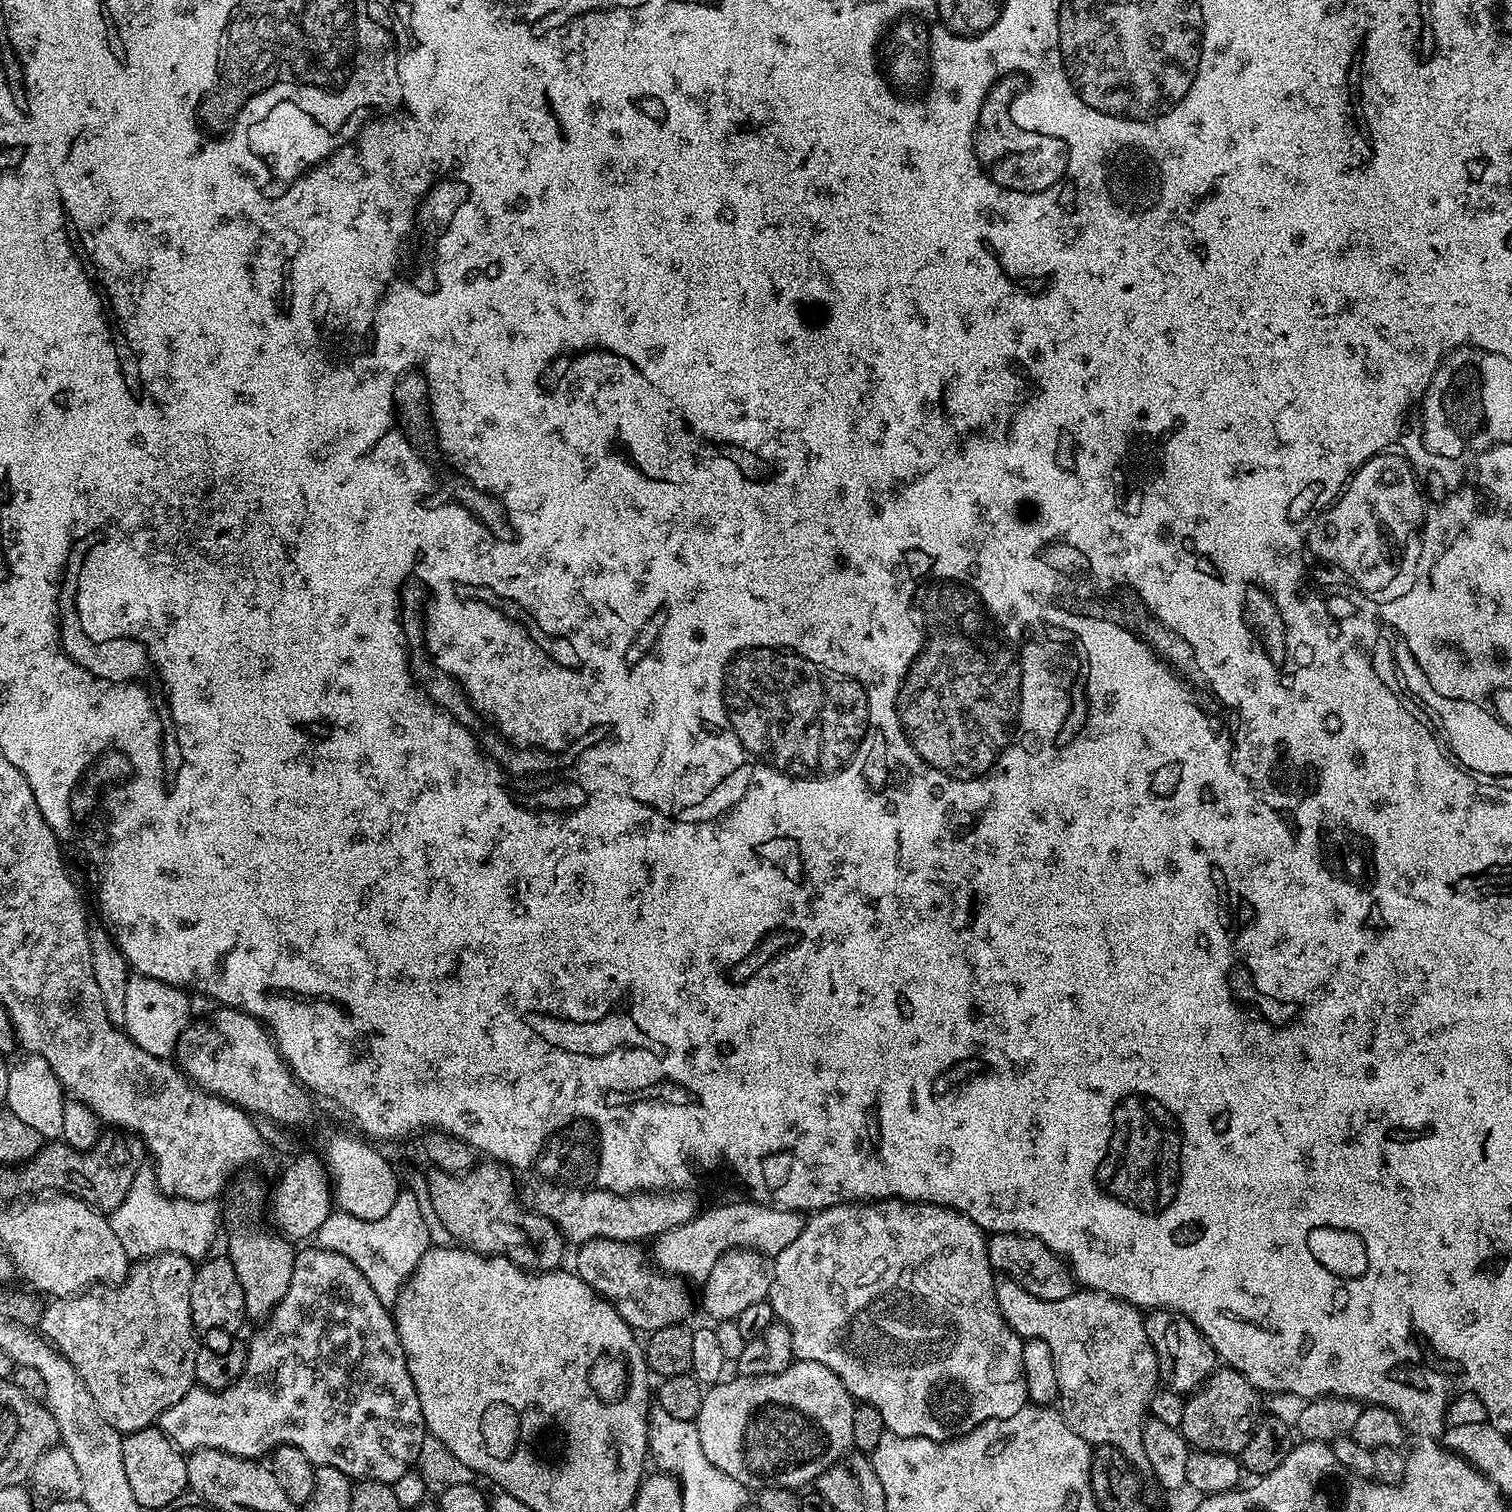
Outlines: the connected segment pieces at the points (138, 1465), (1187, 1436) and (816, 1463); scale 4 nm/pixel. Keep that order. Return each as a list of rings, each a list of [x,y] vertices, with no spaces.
[[[149,1426],[137,1432],[127,1433],[121,1439],[122,1444],[122,1466],[126,1468],[126,1478],[130,1481],[130,1490],[134,1490],[134,1498],[140,1503],[141,1509],[164,1508],[177,1503],[180,1496],[188,1488],[188,1461],[185,1453],[177,1448],[165,1432],[161,1432],[159,1427]]]
[[[1227,1366],[1217,1367],[1216,1371],[1185,1399],[1182,1422],[1178,1430],[1184,1435],[1185,1442],[1201,1452],[1243,1453],[1261,1415],[1260,1399],[1261,1393],[1242,1373]]]
[[[796,1360],[789,1364],[786,1370],[782,1370],[773,1376],[735,1379],[725,1379],[723,1382],[711,1385],[705,1391],[702,1398],[702,1410],[698,1410],[695,1424],[698,1428],[699,1441],[702,1442],[703,1453],[706,1454],[706,1457],[710,1458],[714,1466],[718,1466],[718,1469],[732,1478],[736,1478],[748,1490],[759,1490],[761,1488],[791,1488],[800,1490],[803,1484],[811,1485],[827,1468],[833,1468],[836,1464],[841,1463],[853,1451],[851,1435],[853,1433],[856,1404],[851,1394],[846,1390],[846,1386],[842,1386],[842,1378],[838,1378],[838,1374],[834,1374],[834,1370],[822,1366],[822,1362]]]

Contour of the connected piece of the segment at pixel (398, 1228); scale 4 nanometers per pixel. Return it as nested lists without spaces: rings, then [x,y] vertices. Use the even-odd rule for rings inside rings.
[[[404,1190],[394,1202],[390,1214],[377,1220],[354,1218],[345,1212],[333,1210],[326,1222],[322,1222],[315,1239],[321,1247],[350,1258],[350,1262],[354,1262],[366,1282],[374,1286],[374,1294],[378,1294],[383,1304],[392,1306],[395,1305],[396,1295],[430,1247],[428,1224],[424,1221],[423,1211],[425,1209],[422,1207],[421,1197],[419,1200],[414,1193]]]

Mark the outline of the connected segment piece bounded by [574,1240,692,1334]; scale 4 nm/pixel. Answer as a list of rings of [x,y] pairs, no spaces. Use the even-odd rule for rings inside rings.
[[[587,1240],[586,1243],[579,1245],[576,1251],[576,1265],[574,1271],[581,1276],[605,1300],[609,1300],[618,1310],[622,1319],[634,1330],[641,1333],[650,1334],[658,1330],[664,1324],[678,1324],[685,1319],[684,1315],[688,1312],[692,1300],[688,1297],[685,1281],[671,1274],[661,1274],[644,1256],[639,1252],[637,1245],[623,1240]]]

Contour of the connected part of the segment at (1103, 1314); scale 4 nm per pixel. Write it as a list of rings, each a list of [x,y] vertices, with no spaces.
[[[1007,1278],[997,1279],[996,1301],[1006,1322],[1025,1341],[1041,1340],[1050,1346],[1058,1374],[1060,1400],[1068,1403],[1062,1408],[1064,1421],[1084,1441],[1093,1446],[1117,1448],[1133,1466],[1145,1463],[1142,1446],[1142,1426],[1150,1412],[1154,1393],[1158,1388],[1160,1371],[1154,1346],[1146,1334],[1141,1309],[1124,1300],[1117,1300],[1104,1292],[1076,1290],[1061,1300],[1036,1298]]]

